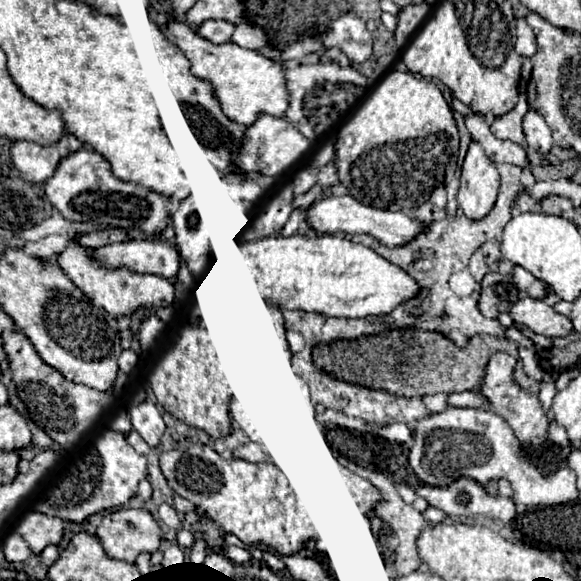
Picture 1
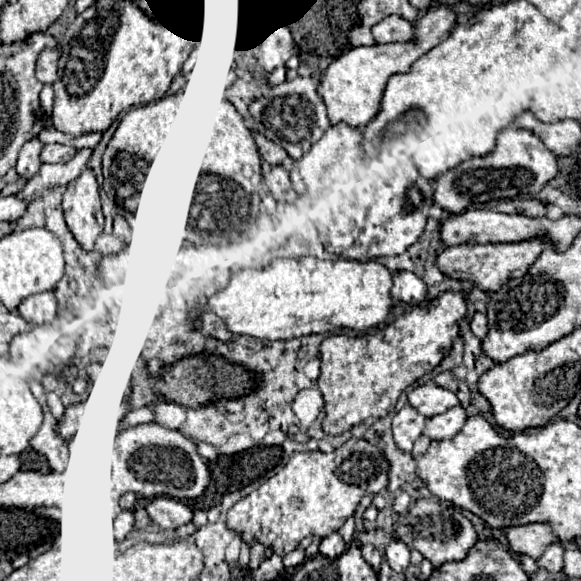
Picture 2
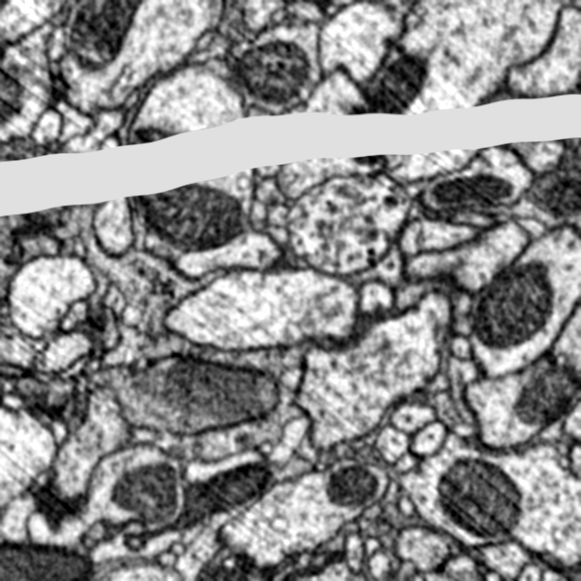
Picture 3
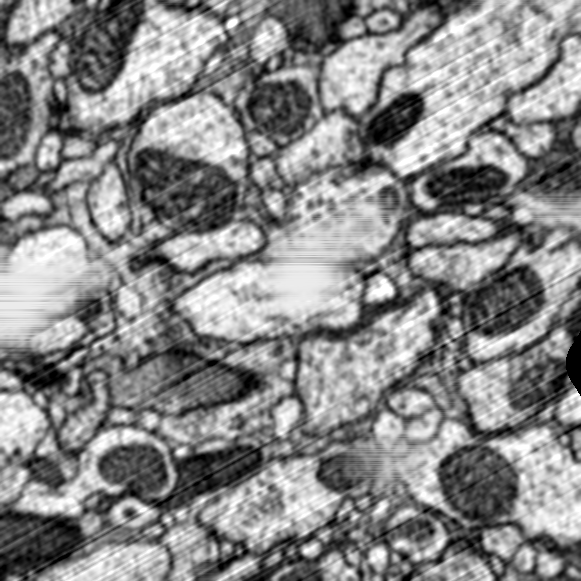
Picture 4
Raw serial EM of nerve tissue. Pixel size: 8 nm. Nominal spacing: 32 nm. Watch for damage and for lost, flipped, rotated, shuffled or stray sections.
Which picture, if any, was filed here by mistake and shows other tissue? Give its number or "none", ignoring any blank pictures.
none

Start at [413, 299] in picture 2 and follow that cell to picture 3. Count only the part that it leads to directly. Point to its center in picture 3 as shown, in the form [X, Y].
[374, 297]

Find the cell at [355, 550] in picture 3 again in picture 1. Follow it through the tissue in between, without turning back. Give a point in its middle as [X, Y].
[197, 551]

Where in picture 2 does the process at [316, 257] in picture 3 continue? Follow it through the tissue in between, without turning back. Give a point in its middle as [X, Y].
[378, 210]

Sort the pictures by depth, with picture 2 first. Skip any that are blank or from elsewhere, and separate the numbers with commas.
2, 4, 1, 3

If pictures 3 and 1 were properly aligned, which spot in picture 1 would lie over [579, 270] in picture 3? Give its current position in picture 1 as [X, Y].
[4, 286]

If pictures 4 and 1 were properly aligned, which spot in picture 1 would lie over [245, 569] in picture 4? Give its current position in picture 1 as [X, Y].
[305, 571]

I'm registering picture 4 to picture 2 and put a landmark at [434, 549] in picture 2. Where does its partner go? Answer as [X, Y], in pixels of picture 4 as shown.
[412, 552]

